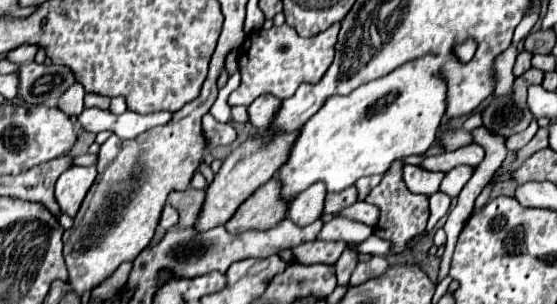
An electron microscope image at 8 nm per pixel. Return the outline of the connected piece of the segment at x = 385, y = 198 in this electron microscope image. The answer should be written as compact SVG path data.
M403 159L395 161L389 171L383 175L381 183L367 195L367 203L373 203L381 209L381 219L375 227L375 235L381 239L389 239L395 249L405 249L407 241L415 235L419 235L429 219L429 197L427 195L417 195L411 193L403 181Z

